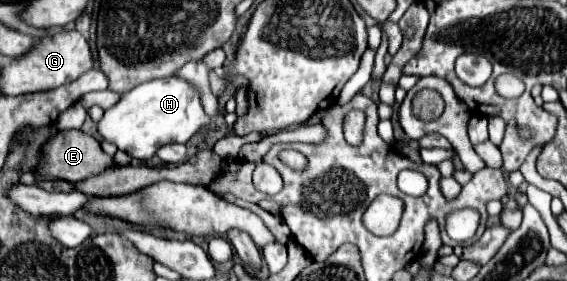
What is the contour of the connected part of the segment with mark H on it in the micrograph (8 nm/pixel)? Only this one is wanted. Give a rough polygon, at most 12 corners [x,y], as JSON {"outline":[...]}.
{"outline":[[182,77],[142,83],[98,131],[132,159],[210,125]]}

